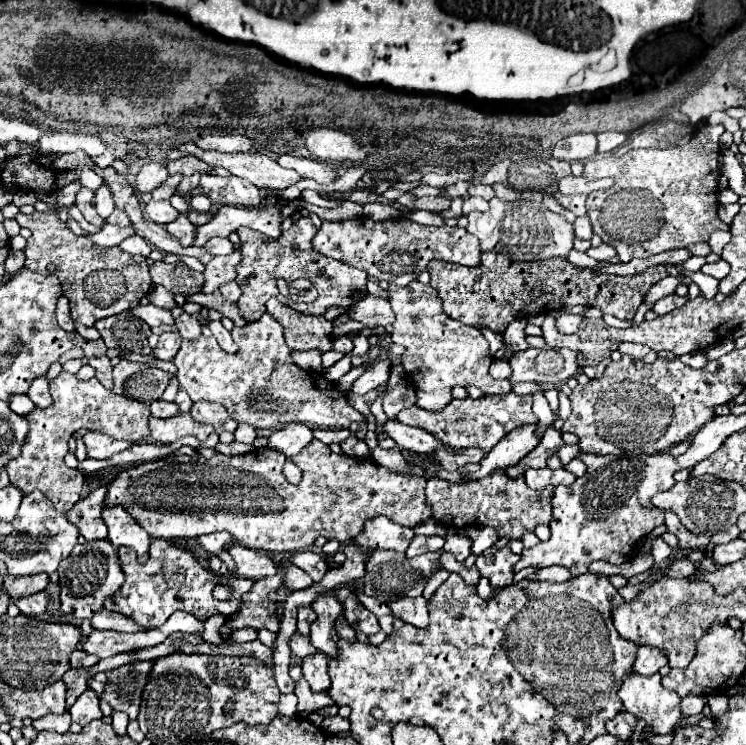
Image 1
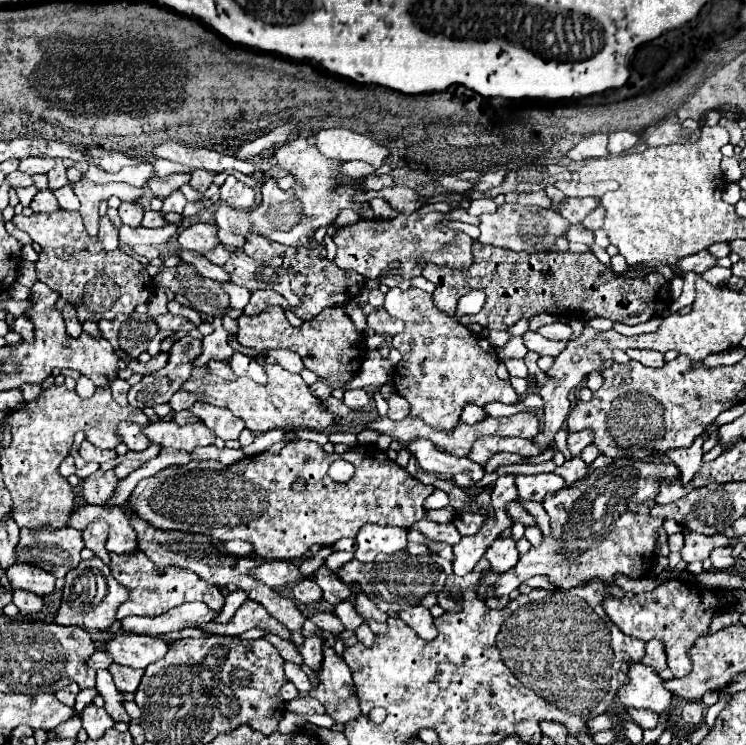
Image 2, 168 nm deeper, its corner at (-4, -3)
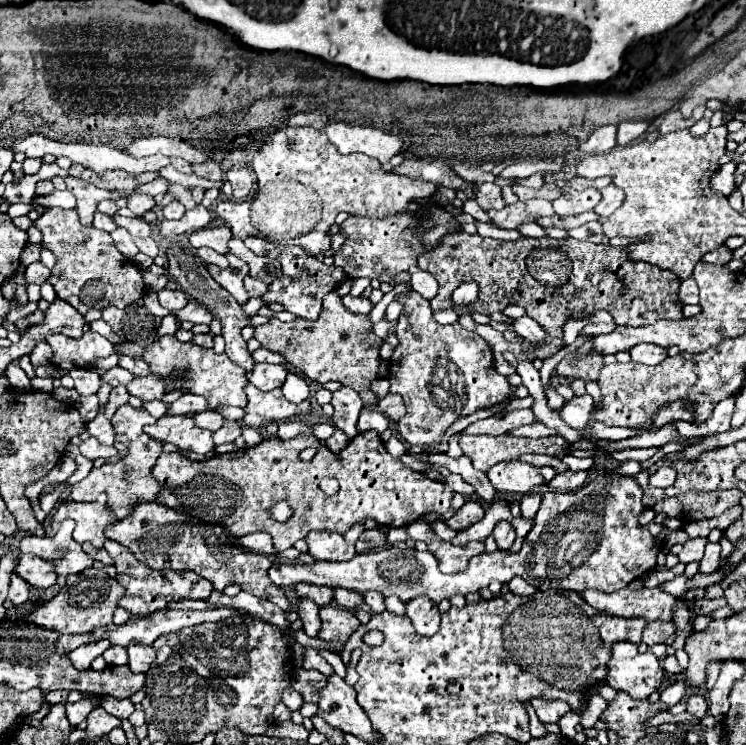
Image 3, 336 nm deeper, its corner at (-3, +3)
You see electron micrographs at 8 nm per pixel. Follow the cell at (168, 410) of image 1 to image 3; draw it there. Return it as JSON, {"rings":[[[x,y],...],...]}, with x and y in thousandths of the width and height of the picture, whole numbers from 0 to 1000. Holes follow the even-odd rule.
{"rings":[[[268,553],[268,556],[260,558],[260,564],[263,564],[263,569],[268,574],[276,574],[282,580],[290,580],[290,577],[298,574],[298,569],[300,569],[303,561],[295,553]]]}

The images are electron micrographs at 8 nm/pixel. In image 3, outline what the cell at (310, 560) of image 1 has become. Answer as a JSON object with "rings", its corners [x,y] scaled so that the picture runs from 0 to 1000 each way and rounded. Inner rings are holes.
{"rings":[[[448,789],[448,805],[450,805],[458,816],[466,816],[466,819],[475,819],[475,816],[480,816],[480,813],[488,808],[485,797],[469,795],[469,792],[461,792],[461,789]]]}

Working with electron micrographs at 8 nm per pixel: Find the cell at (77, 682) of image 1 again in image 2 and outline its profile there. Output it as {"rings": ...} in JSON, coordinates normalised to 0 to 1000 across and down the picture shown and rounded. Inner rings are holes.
{"rings":[[[95,915],[95,918],[92,918],[92,921],[87,921],[84,926],[79,926],[74,934],[76,934],[84,945],[98,948],[98,945],[101,945],[101,937],[103,937],[103,929],[106,929],[106,921],[101,921],[101,918]]]}

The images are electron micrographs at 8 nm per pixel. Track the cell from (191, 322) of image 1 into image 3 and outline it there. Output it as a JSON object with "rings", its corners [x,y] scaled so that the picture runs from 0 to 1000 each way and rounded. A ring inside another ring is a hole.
{"rings":[[[214,389],[212,392],[212,403],[214,403],[214,408],[220,411],[220,413],[225,413],[228,419],[236,419],[236,416],[244,416],[249,408],[252,408],[252,400],[247,397],[247,392],[241,392],[241,389]]]}

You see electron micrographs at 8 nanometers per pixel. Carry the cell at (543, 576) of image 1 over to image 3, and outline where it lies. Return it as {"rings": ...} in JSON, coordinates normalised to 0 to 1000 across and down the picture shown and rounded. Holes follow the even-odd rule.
{"rings":[[[689,776],[689,779],[681,781],[678,787],[681,787],[681,792],[684,792],[686,797],[694,797],[694,800],[713,800],[713,797],[718,795],[718,789],[710,787],[710,784],[708,784],[705,779],[700,779],[700,776]]]}

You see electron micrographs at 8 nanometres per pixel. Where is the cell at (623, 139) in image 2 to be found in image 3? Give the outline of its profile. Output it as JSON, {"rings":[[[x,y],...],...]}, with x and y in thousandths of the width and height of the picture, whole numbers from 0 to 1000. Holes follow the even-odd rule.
{"rings":[[[834,164],[828,169],[828,193],[839,196],[845,191],[850,191],[853,185],[858,185],[869,172],[869,164]]]}

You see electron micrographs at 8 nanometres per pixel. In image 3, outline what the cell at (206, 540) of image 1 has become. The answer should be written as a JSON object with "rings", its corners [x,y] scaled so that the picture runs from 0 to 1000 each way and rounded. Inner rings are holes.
{"rings":[[[340,714],[332,719],[322,722],[322,730],[335,738],[335,741],[346,741],[346,744],[367,744],[367,733],[365,733],[365,719],[359,714]]]}

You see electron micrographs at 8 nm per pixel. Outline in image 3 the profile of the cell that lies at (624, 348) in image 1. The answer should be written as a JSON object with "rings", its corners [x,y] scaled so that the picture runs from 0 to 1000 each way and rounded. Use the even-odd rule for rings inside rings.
{"rings":[[[855,462],[845,470],[845,478],[847,478],[850,486],[879,491],[893,481],[893,467],[885,467],[885,464],[877,464],[877,462]]]}

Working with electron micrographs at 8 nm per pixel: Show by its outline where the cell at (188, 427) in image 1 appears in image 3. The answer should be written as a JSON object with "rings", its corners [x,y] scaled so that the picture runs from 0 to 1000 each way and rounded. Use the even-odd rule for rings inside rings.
{"rings":[[[217,558],[204,572],[196,572],[196,583],[214,593],[228,593],[241,604],[257,604],[276,609],[287,601],[284,580],[271,577],[252,558]]]}

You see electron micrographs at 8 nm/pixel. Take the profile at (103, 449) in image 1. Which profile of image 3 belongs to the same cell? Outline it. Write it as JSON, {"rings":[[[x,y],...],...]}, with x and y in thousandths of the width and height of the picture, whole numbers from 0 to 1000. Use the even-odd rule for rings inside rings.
{"rings":[[[115,588],[110,596],[107,596],[107,607],[110,612],[115,612],[118,617],[129,617],[129,615],[139,615],[139,617],[150,617],[158,612],[155,601],[153,599],[142,599],[142,596],[134,596],[129,588]]]}

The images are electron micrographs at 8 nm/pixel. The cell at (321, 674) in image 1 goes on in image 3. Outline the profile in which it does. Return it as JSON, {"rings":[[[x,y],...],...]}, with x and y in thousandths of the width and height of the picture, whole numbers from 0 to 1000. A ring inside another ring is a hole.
{"rings":[[[399,805],[399,819],[397,821],[399,821],[399,827],[402,827],[405,838],[408,838],[408,848],[413,854],[418,854],[418,856],[429,848],[426,819],[429,819],[429,813],[421,811],[418,805]]]}

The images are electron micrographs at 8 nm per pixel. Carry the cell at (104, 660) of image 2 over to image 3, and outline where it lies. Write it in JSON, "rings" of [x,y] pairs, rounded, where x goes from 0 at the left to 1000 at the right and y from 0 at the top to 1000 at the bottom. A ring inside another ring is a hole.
{"rings":[[[150,867],[139,875],[139,886],[145,889],[145,894],[164,894],[172,891],[172,881],[169,881],[169,870],[166,867]]]}

